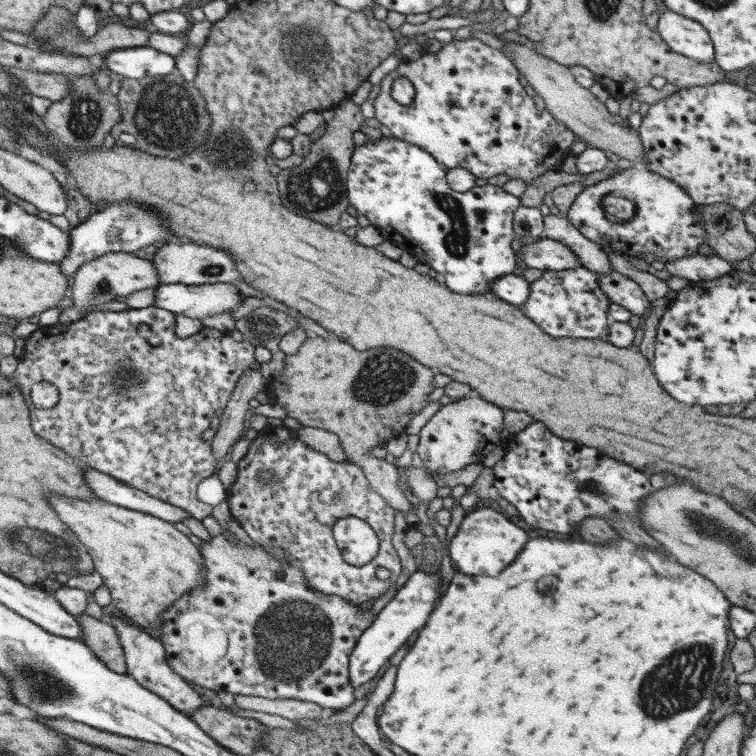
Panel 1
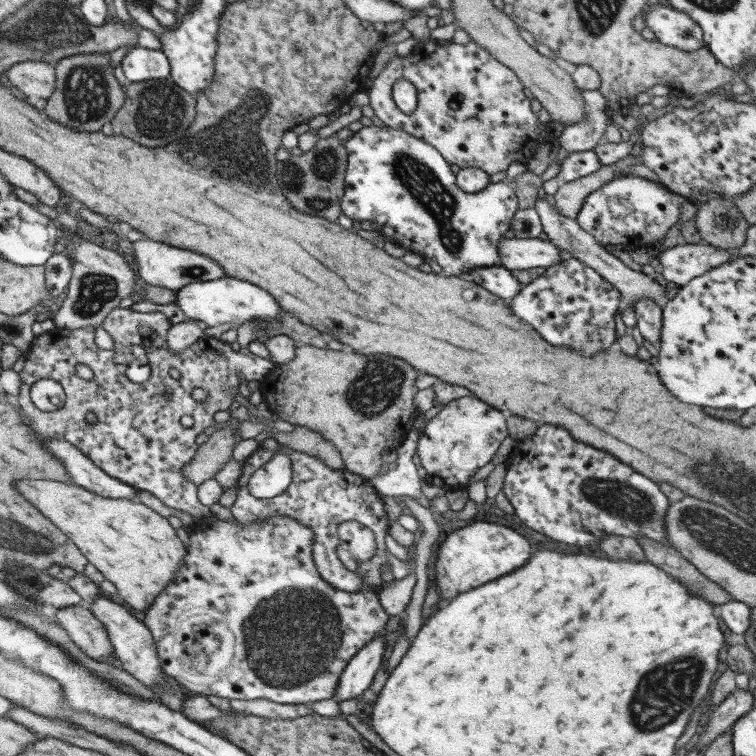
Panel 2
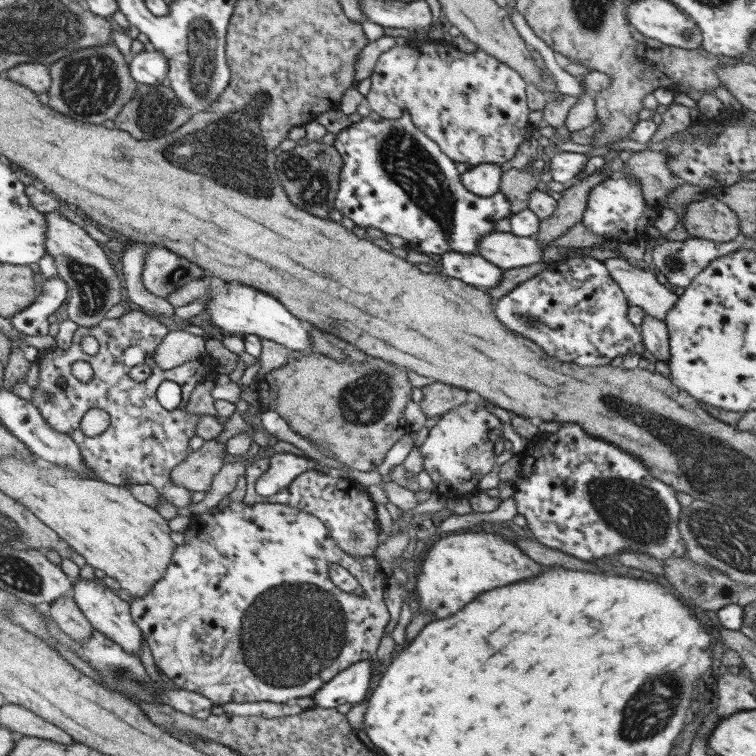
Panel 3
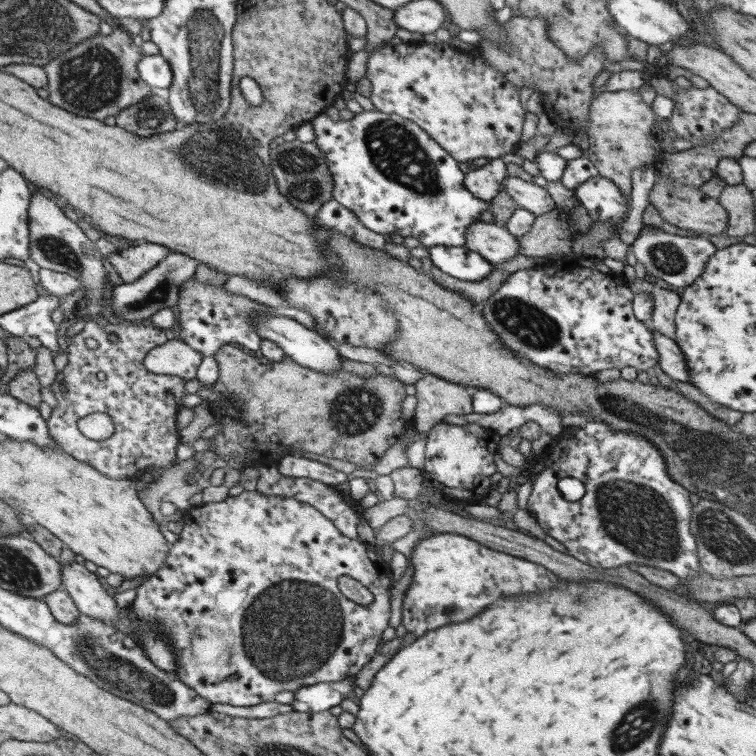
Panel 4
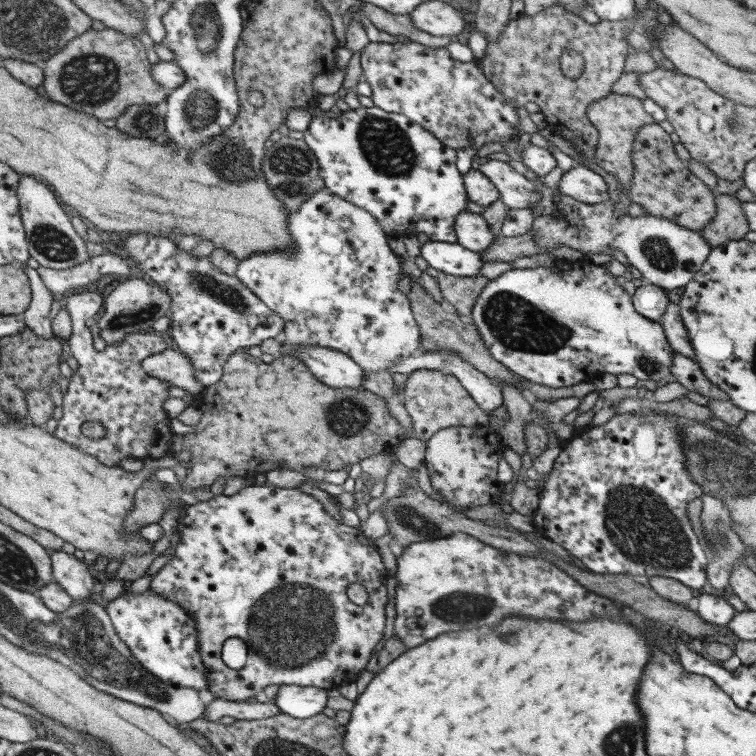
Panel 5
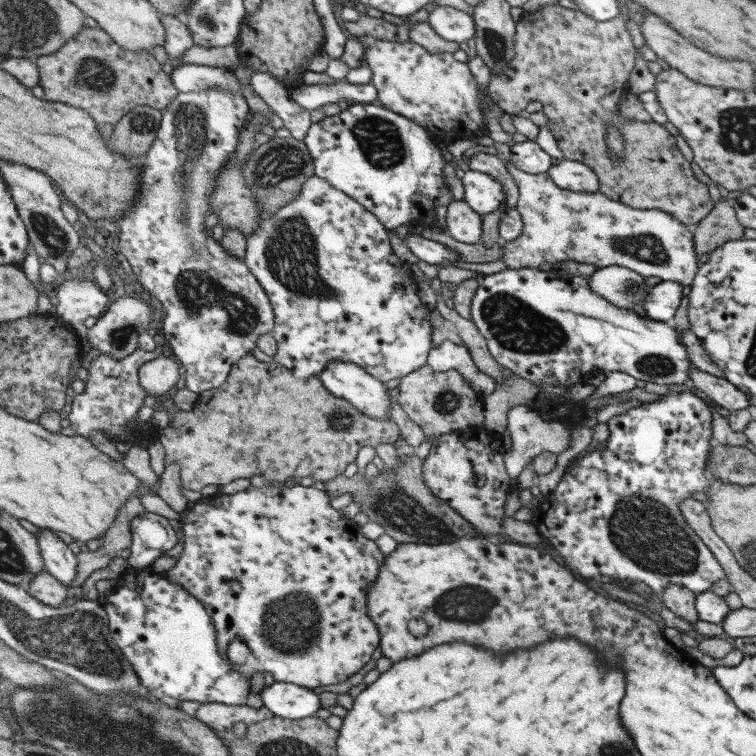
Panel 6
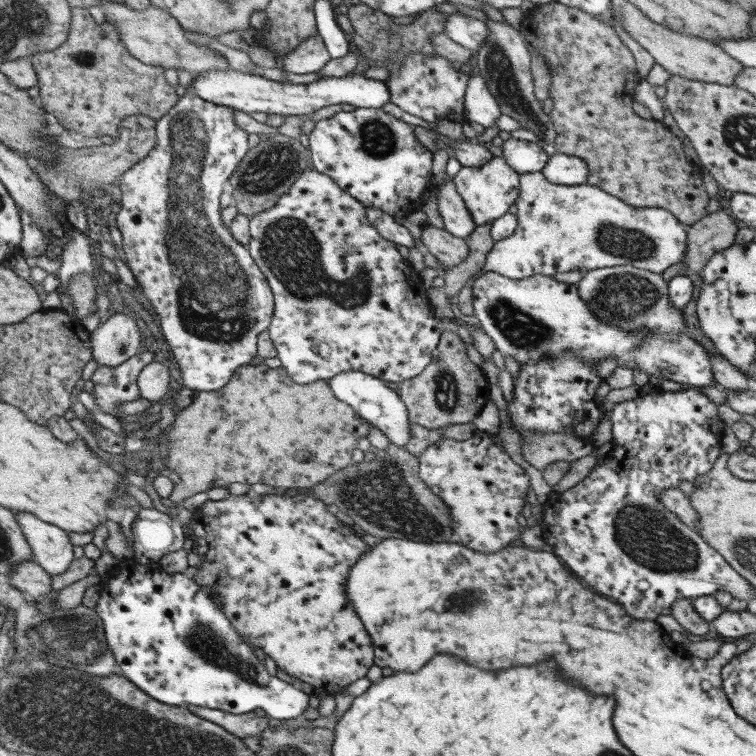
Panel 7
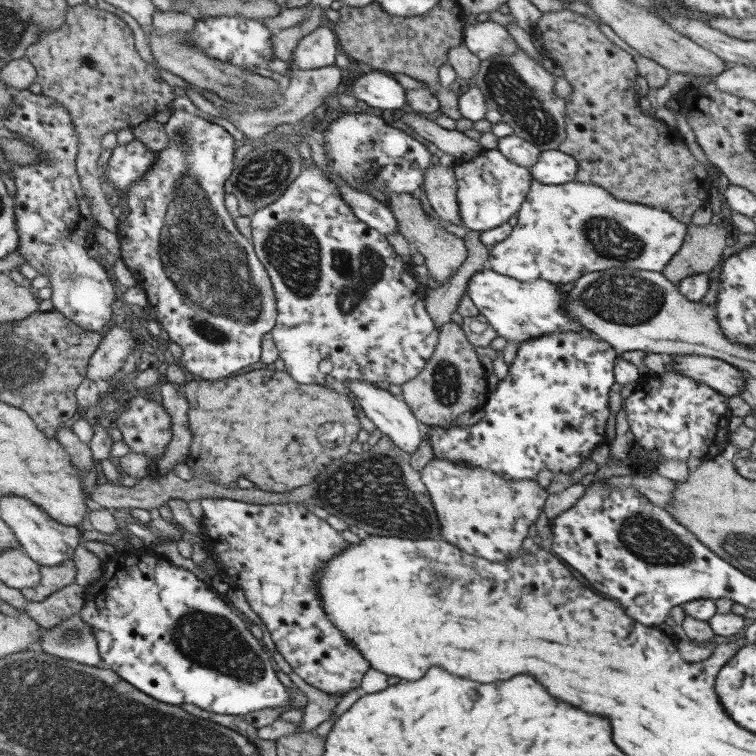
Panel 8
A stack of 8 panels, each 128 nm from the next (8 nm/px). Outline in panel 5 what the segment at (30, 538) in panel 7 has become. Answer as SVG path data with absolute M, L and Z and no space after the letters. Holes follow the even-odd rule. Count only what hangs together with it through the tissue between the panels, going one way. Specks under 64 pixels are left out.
M62 550L49 552L55 582L76 602L88 601L86 598L90 593L100 587L100 577L89 569L84 560L80 561L74 555Z

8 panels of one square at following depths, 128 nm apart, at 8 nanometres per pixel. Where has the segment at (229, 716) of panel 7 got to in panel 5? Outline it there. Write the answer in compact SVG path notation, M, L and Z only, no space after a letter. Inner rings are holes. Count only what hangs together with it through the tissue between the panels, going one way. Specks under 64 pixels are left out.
M207 699L204 718L210 722L216 722L222 716L232 716L236 720L260 720L280 714L281 710L269 701L267 703L252 703L250 701L234 702L226 699Z

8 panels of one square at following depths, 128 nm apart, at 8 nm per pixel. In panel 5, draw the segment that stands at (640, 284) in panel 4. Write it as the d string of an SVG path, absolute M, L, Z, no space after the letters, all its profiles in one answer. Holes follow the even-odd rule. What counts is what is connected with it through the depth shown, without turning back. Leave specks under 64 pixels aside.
M668 302L666 313L664 313L662 320L659 321L660 326L664 328L664 336L666 336L670 347L672 347L675 352L683 354L696 362L696 353L693 351L692 344L688 342L686 328L684 328L684 324L682 324L679 315L679 306L673 304L673 302Z

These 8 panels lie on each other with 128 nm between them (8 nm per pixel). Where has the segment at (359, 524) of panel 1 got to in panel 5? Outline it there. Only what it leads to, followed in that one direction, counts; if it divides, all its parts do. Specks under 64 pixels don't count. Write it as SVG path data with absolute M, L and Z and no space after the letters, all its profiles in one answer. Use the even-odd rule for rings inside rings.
M266 483L264 485L250 485L241 489L238 493L226 496L216 495L213 499L201 503L189 502L181 511L180 540L174 550L173 557L153 576L149 588L165 599L178 603L196 622L199 628L200 650L199 654L205 667L209 670L209 690L205 693L207 699L225 698L229 701L240 702L248 700L270 684L278 686L314 686L316 688L330 689L339 675L347 672L360 673L366 669L368 661L373 658L372 650L382 640L382 632L386 626L384 608L387 604L386 584L390 574L384 566L384 561L379 554L377 544L373 539L364 536L361 529L347 526L337 521L312 495L307 495L298 489L281 488ZM354 583L362 585L369 596L369 601L362 606L354 604L347 595L347 588ZM228 638L241 638L247 642L250 652L244 668L234 670L224 664L221 659L223 644Z

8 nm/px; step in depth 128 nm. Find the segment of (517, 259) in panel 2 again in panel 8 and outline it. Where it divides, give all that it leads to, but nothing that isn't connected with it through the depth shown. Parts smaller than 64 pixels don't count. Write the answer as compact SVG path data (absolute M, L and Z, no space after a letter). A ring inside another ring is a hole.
M428 165L424 171L424 190L435 214L444 223L462 225L457 201L457 178L453 167Z

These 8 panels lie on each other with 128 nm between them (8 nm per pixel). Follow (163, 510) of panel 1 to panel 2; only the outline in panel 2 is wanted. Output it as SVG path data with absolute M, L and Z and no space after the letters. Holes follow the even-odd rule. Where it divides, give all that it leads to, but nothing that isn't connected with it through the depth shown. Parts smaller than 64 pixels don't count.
M56 438L56 440L43 440L43 442L47 450L50 450L66 467L74 483L105 497L138 501L133 486L108 476L79 448L70 444L66 439Z

